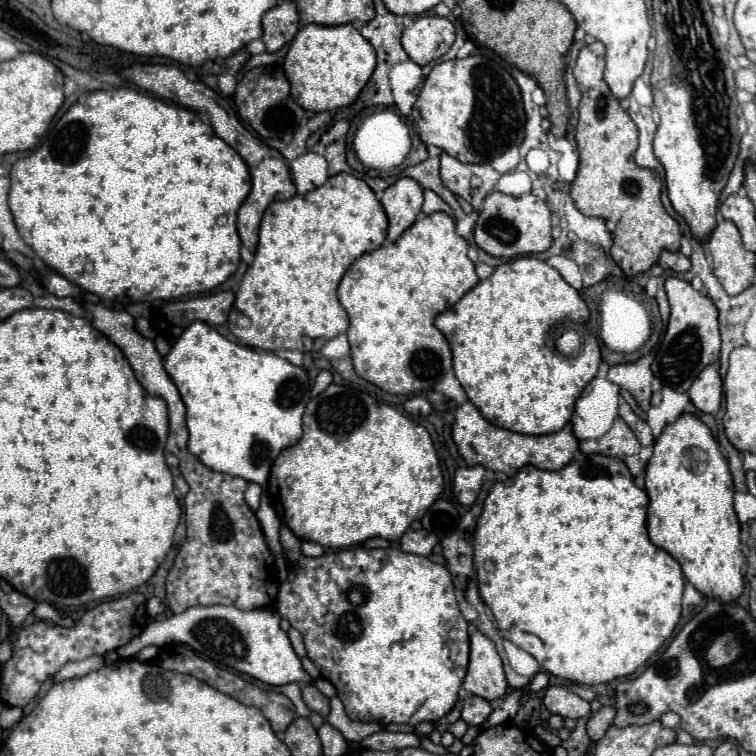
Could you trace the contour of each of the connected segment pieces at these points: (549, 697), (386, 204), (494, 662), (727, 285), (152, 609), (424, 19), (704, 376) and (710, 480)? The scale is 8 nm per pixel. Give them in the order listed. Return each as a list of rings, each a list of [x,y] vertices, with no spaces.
[[[549,686],[545,690],[545,698],[543,704],[549,712],[559,714],[563,718],[583,718],[591,714],[591,706],[589,702],[581,700],[577,694],[573,694],[571,690],[563,688],[563,686]]]
[[[399,178],[387,190],[383,190],[381,204],[389,218],[387,240],[395,242],[417,218],[423,204],[423,190],[417,180]]]
[[[481,632],[471,634],[471,656],[463,688],[489,702],[507,692],[507,680],[495,644]]]
[[[721,220],[709,238],[713,256],[713,274],[723,284],[725,292],[735,296],[755,282],[755,252],[745,250],[737,226]]]
[[[152,597],[146,602],[147,614],[150,617],[155,618],[156,616],[162,614],[166,609],[165,603],[158,597]]]
[[[421,16],[403,30],[403,50],[419,66],[443,56],[455,40],[455,28],[447,18]]]
[[[709,364],[689,388],[693,406],[705,414],[715,414],[721,406],[721,376],[717,364]]]
[[[681,414],[677,422],[669,424],[661,436],[655,440],[655,452],[647,462],[645,490],[649,496],[647,510],[647,530],[649,540],[671,554],[683,570],[683,576],[707,598],[733,602],[743,592],[743,564],[745,556],[741,552],[739,520],[733,510],[733,478],[729,464],[723,458],[719,444],[713,440],[711,430],[693,414]]]

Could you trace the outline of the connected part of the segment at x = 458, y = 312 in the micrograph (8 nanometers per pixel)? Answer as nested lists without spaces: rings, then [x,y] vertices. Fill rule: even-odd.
[[[525,255],[497,266],[489,278],[479,280],[477,286],[471,288],[455,306],[435,318],[435,326],[445,334],[451,346],[457,380],[485,420],[519,434],[553,434],[569,422],[575,400],[595,378],[601,362],[599,342],[595,336],[583,338],[581,350],[571,356],[563,356],[555,346],[567,330],[577,330],[587,320],[589,308],[581,300],[579,292],[547,262]]]

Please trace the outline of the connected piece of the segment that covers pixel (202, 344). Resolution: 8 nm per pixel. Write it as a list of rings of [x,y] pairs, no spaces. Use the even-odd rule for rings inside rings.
[[[193,322],[181,338],[173,344],[171,352],[165,356],[165,370],[179,388],[179,394],[187,408],[187,428],[189,428],[189,452],[197,456],[213,472],[225,472],[231,476],[245,478],[263,488],[259,510],[255,512],[265,540],[277,560],[283,560],[279,544],[281,522],[269,504],[266,494],[267,481],[273,460],[283,448],[291,448],[301,438],[301,418],[305,412],[305,402],[309,402],[309,378],[307,372],[291,362],[275,356],[273,352],[256,351],[250,347],[229,342],[227,338],[209,324]]]

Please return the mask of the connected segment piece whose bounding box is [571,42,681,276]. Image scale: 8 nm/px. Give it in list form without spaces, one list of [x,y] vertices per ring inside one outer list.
[[[601,42],[583,46],[577,66],[573,68],[581,90],[581,104],[575,134],[579,148],[579,170],[571,184],[571,198],[585,216],[615,222],[611,258],[623,274],[635,276],[651,270],[663,250],[677,252],[681,232],[677,220],[673,220],[661,204],[661,180],[653,170],[641,168],[633,160],[637,150],[637,126],[609,92],[603,80],[603,68],[605,46]]]

